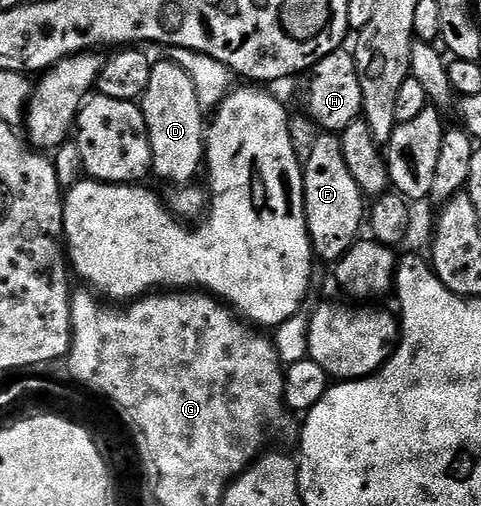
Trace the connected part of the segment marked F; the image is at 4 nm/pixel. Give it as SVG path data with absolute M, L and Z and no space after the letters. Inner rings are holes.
M320 132L319 138L305 153L303 161L303 198L307 233L311 236L311 251L316 258L338 263L360 240L359 228L365 225L365 194L357 179L349 175L345 163L345 151L341 151L341 140L336 134Z

